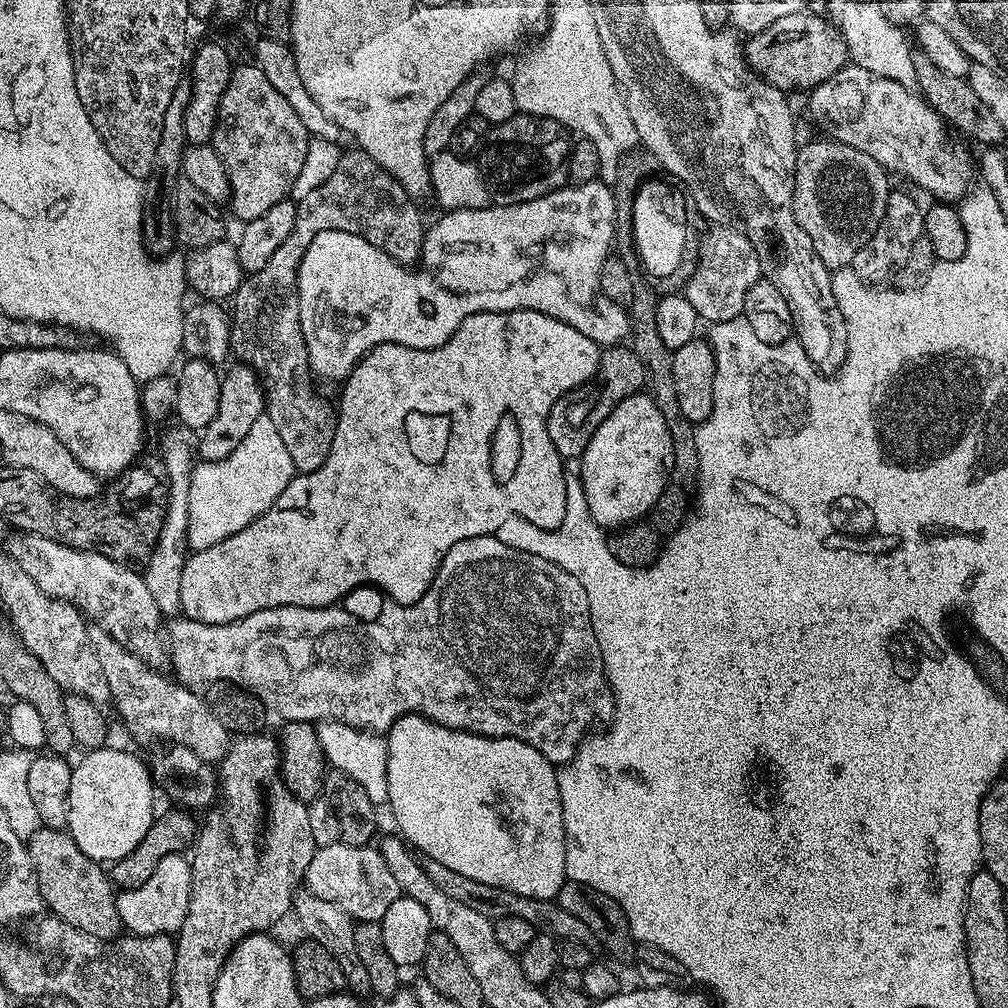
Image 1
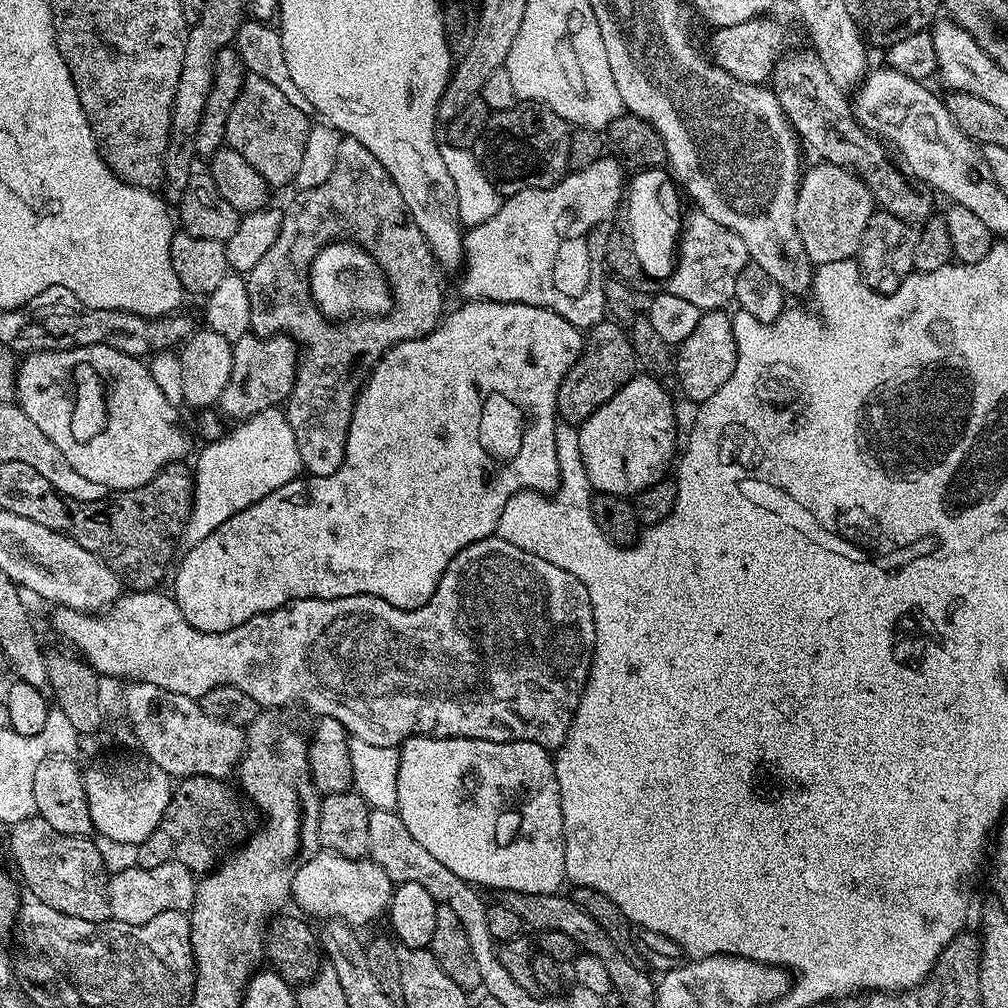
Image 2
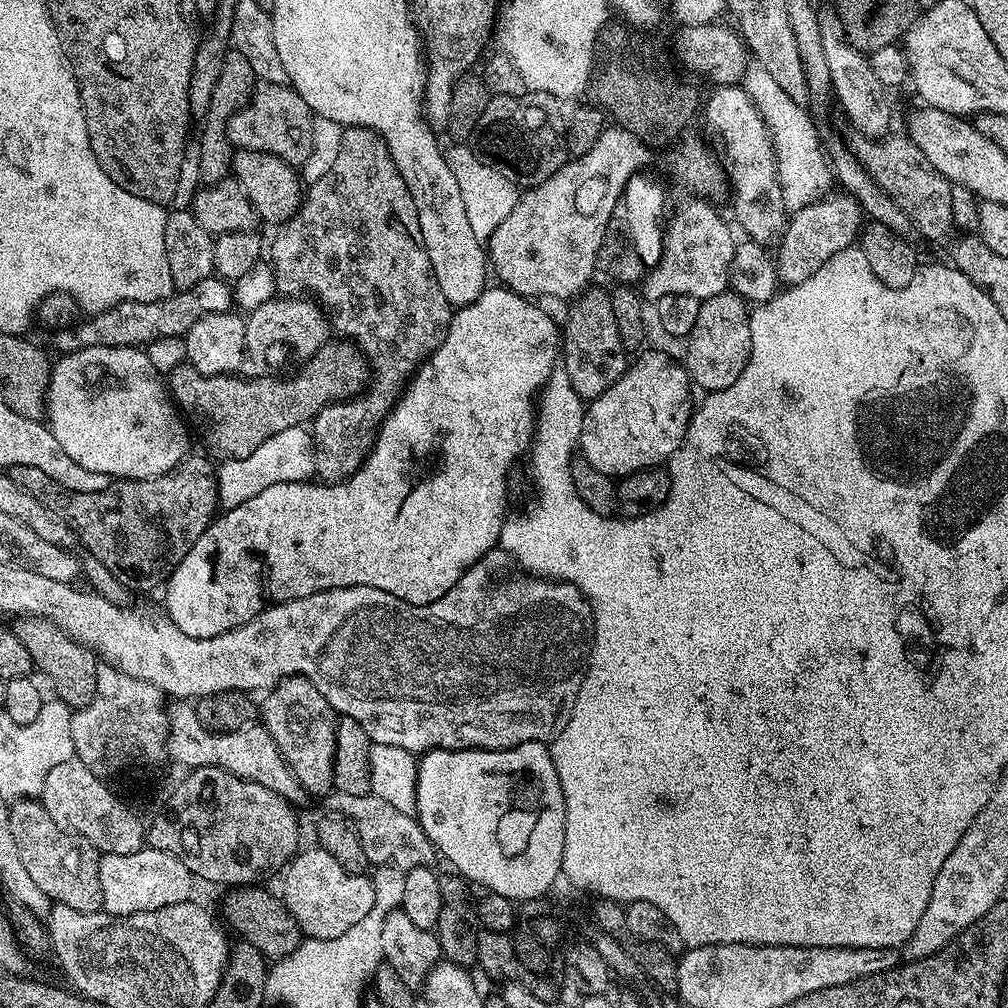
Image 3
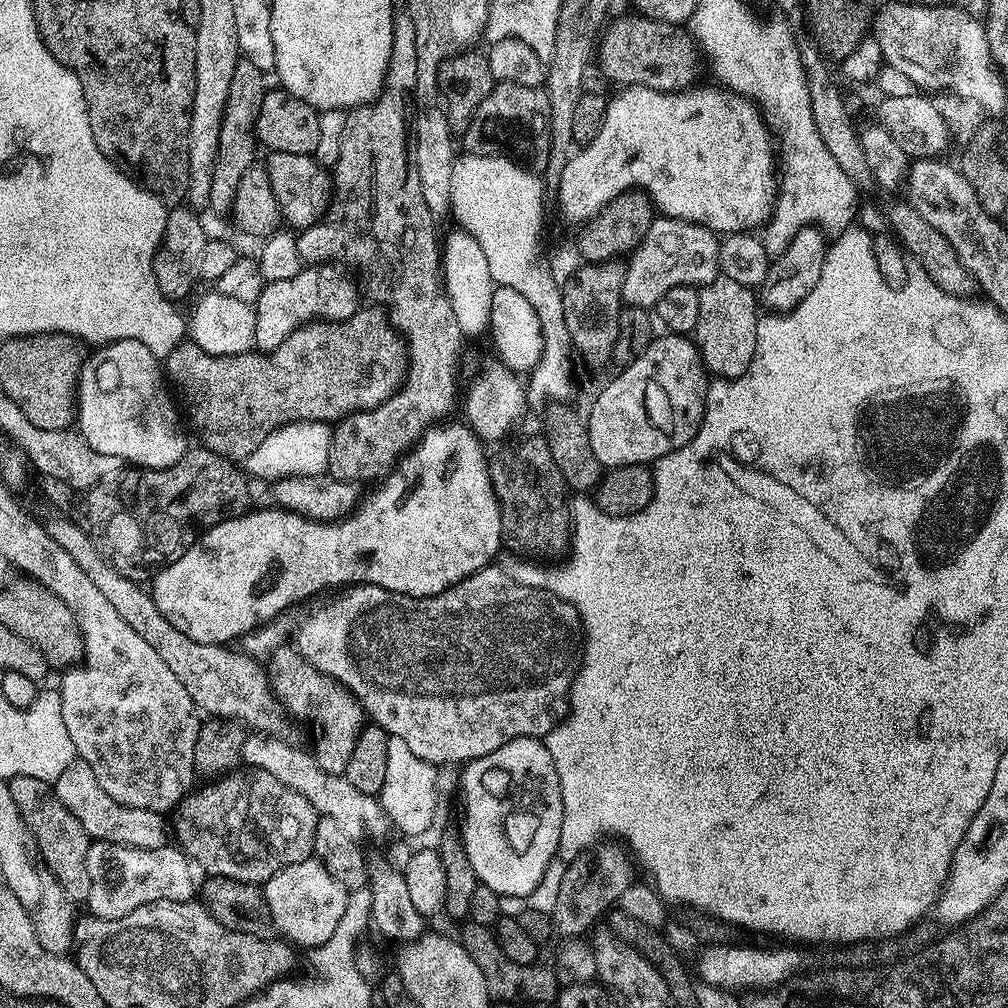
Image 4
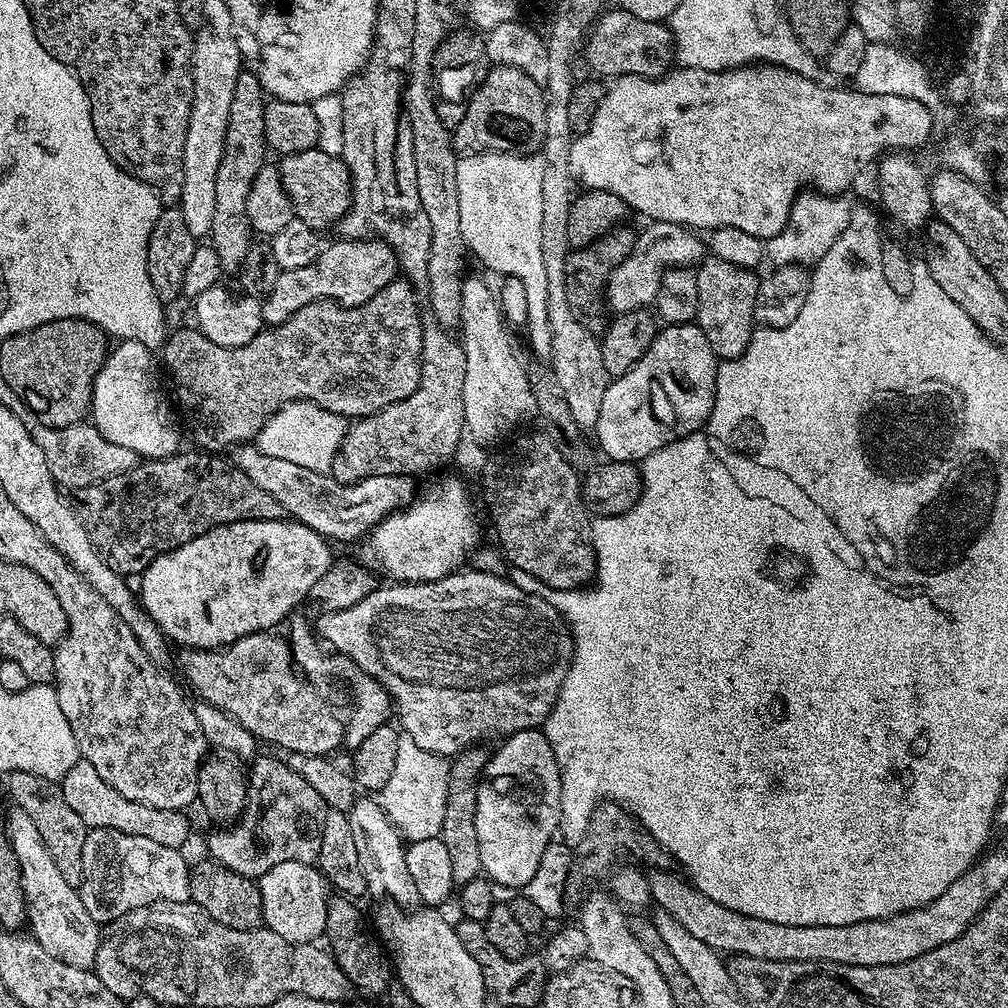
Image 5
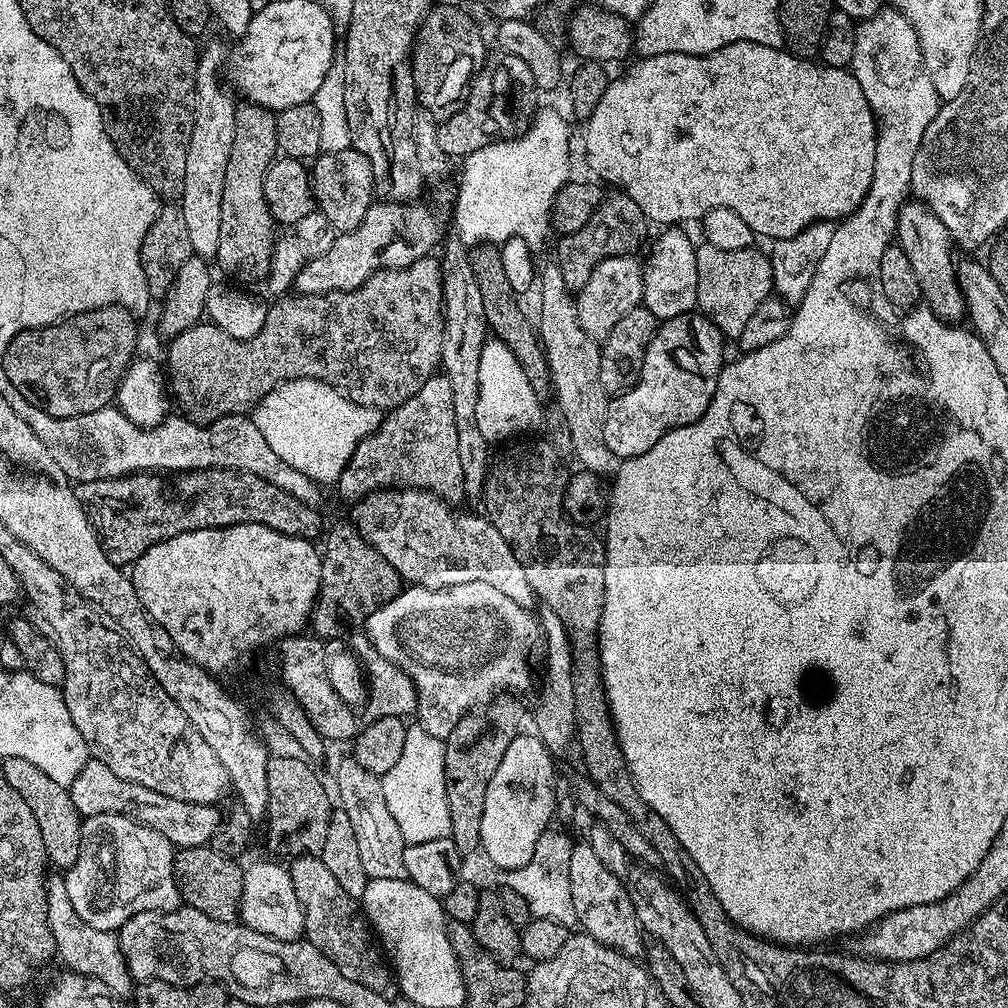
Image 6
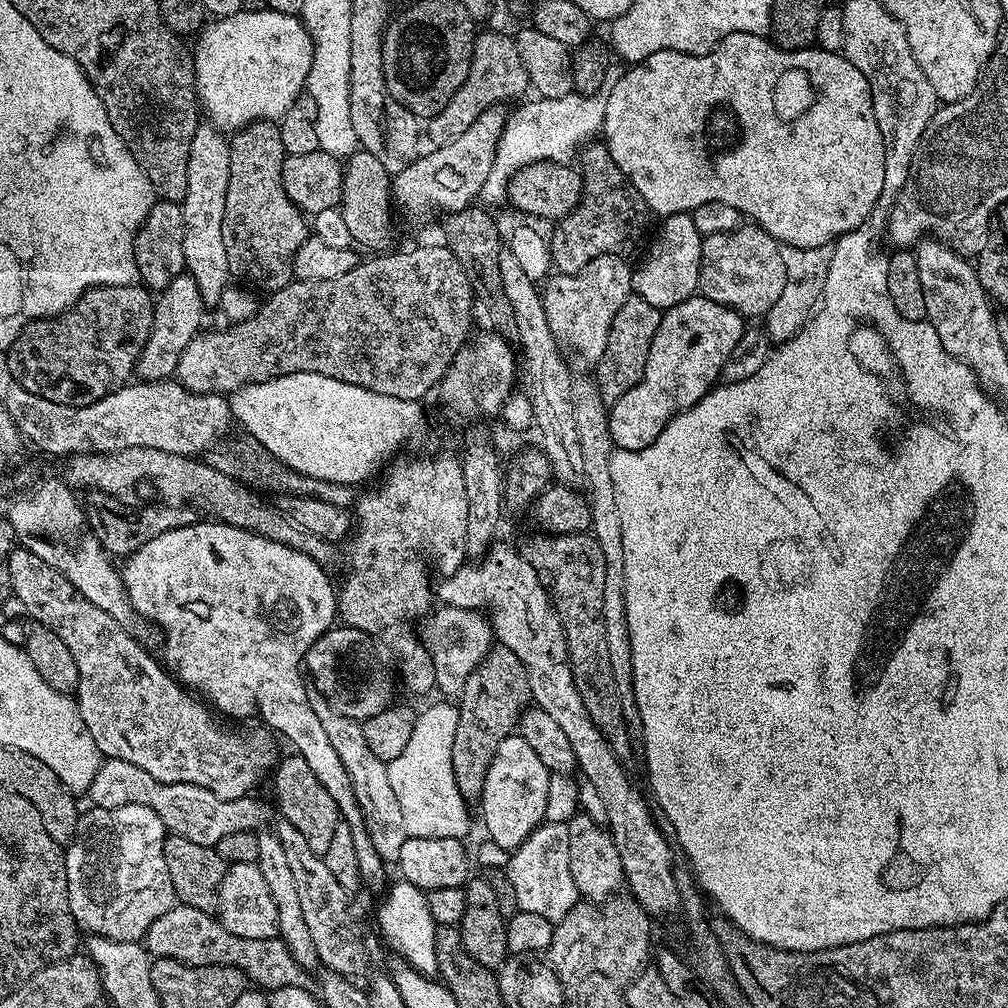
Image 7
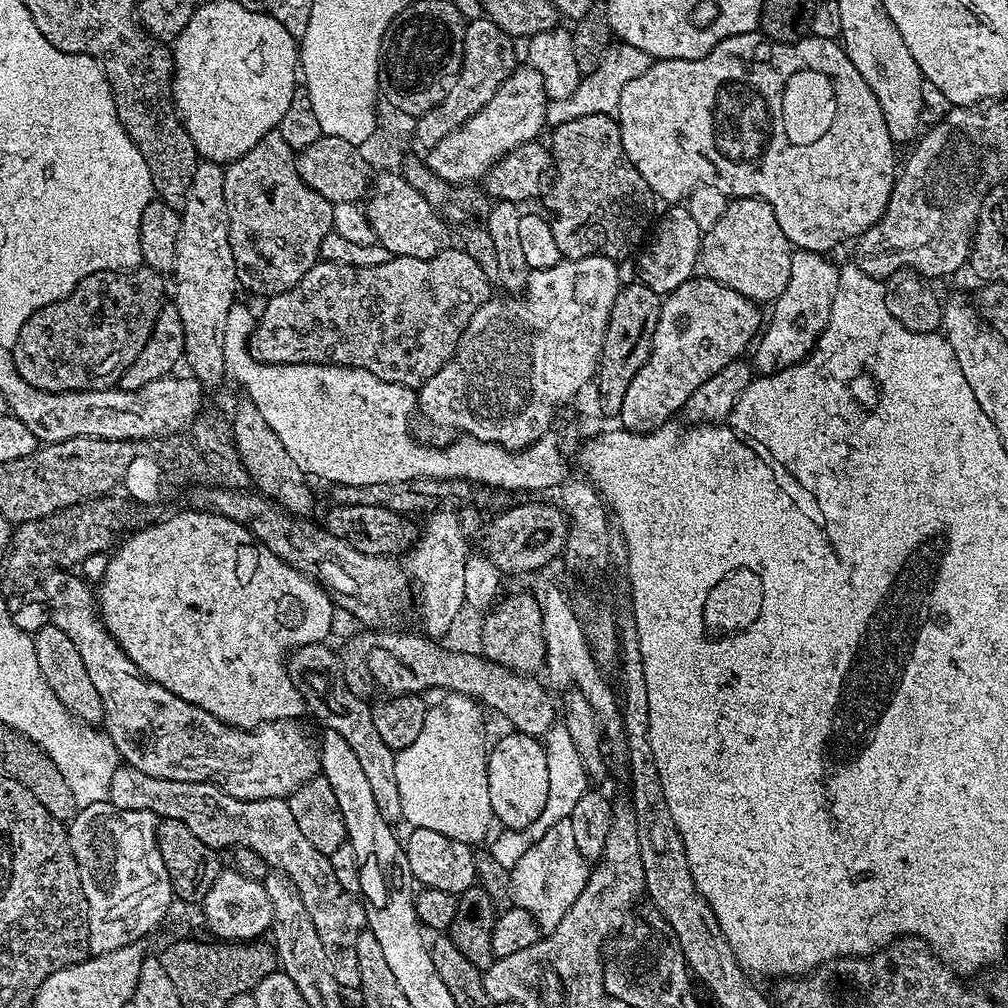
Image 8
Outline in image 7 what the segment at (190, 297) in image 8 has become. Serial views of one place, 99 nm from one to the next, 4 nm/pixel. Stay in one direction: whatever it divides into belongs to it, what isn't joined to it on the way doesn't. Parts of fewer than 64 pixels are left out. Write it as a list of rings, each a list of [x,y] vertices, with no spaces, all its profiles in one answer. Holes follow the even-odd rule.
[[[197,127],[190,142],[190,162],[186,166],[184,210],[184,267],[198,282],[205,305],[219,305],[222,292],[230,284],[226,245],[222,242],[222,218],[226,214],[226,186],[230,186],[229,137],[219,128]]]

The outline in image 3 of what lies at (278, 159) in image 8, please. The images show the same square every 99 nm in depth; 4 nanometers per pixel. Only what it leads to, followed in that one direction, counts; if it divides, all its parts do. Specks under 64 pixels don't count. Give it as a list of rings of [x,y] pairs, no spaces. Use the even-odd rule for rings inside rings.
[[[229,50],[224,53],[222,74],[218,74],[218,86],[214,86],[208,113],[202,117],[204,129],[200,132],[200,176],[205,180],[205,185],[211,186],[220,180],[229,179],[234,146],[228,141],[228,123],[235,112],[242,110],[242,106],[250,102],[252,90],[257,83],[250,61],[241,52]]]

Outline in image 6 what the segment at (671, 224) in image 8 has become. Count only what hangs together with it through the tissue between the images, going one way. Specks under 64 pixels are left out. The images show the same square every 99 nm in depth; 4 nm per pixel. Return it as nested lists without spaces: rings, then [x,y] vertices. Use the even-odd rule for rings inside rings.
[[[668,226],[656,241],[651,241],[647,249],[648,257],[643,257],[642,267],[644,281],[642,282],[642,294],[644,295],[642,306],[654,314],[657,321],[663,322],[670,318],[678,318],[682,314],[693,311],[696,308],[698,298],[698,262],[696,261],[697,245],[692,244],[690,237],[684,233],[680,226]]]

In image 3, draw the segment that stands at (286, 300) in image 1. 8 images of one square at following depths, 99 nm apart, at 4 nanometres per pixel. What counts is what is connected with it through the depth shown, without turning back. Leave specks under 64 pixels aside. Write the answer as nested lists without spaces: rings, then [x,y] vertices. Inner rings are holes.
[[[345,127],[344,133],[342,134],[342,146],[338,150],[338,158],[335,160],[332,169],[323,178],[318,178],[318,182],[307,185],[306,195],[303,197],[299,210],[284,224],[279,225],[275,229],[275,232],[276,237],[272,240],[272,257],[270,257],[270,263],[272,273],[276,279],[277,293],[286,296],[309,296],[319,301],[330,317],[330,324],[333,324],[338,331],[345,332],[348,335],[345,337],[351,338],[354,341],[357,349],[364,353],[370,365],[370,383],[365,391],[347,400],[338,400],[335,404],[327,404],[310,424],[312,449],[314,450],[314,458],[316,459],[315,475],[324,482],[345,480],[353,476],[363,466],[364,459],[368,457],[368,451],[372,449],[372,441],[376,439],[376,431],[379,430],[380,424],[386,419],[389,412],[392,411],[392,405],[400,399],[400,394],[404,391],[412,373],[443,342],[444,335],[448,333],[448,324],[452,321],[454,308],[453,305],[449,304],[446,294],[442,294],[442,286],[438,286],[438,278],[434,278],[430,254],[424,245],[419,216],[416,213],[416,203],[412,200],[410,190],[406,186],[402,174],[398,172],[398,166],[392,161],[390,150],[379,132],[375,132],[369,128]],[[352,272],[364,272],[364,276],[360,276],[356,280],[356,276]],[[356,284],[358,287],[364,288],[364,296],[362,293],[356,292]]]

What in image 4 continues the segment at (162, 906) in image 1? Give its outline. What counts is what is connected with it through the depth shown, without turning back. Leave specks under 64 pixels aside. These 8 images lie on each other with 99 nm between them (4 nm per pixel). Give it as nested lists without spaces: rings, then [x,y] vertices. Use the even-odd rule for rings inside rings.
[[[98,840],[89,843],[86,870],[90,870],[87,911],[93,916],[107,920],[126,918],[130,910],[138,910],[138,906],[146,906],[150,902],[190,900],[198,892],[198,884],[192,881],[194,865],[176,846],[146,850]]]

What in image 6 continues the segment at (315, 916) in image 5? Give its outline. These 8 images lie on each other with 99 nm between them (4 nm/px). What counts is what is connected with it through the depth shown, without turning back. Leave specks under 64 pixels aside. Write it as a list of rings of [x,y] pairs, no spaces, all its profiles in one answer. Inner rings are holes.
[[[256,860],[244,868],[239,923],[279,940],[299,940],[305,935],[302,902],[294,890],[291,871],[272,860]]]

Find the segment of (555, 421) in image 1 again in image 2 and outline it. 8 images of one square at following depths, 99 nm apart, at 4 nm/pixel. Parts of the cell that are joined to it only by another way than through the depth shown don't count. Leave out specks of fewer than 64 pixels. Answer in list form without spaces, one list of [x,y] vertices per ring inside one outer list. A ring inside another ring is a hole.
[[[611,319],[601,320],[593,328],[587,329],[578,362],[574,362],[558,390],[556,411],[559,419],[573,426],[583,424],[586,418],[594,414],[594,410],[614,398],[614,394],[618,394],[618,390],[622,390],[622,386],[626,386],[626,382],[637,375],[637,372],[637,358],[629,340],[629,333]]]

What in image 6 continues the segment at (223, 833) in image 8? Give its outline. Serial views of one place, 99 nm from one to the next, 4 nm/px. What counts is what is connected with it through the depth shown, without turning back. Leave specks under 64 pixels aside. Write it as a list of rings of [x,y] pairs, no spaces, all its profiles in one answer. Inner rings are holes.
[[[89,758],[86,766],[78,770],[78,778],[74,778],[67,789],[70,798],[74,798],[74,806],[80,811],[81,817],[94,814],[129,816],[158,830],[177,849],[205,847],[222,823],[222,812],[219,812],[216,804],[184,802],[182,798],[158,794],[158,790],[150,790],[150,786],[140,786],[138,782],[118,778],[118,774],[114,774],[114,770],[110,770],[110,766],[101,760]],[[319,856],[295,857],[291,861],[290,871],[294,890],[302,902],[306,939],[318,946],[318,950],[322,950],[322,954],[326,954],[326,958],[330,958],[330,962],[346,974],[346,978],[362,986],[370,986],[370,990],[375,992],[384,992],[388,978],[390,982],[390,968],[370,931],[357,897],[346,894],[346,890],[338,886],[334,874],[326,870]]]

